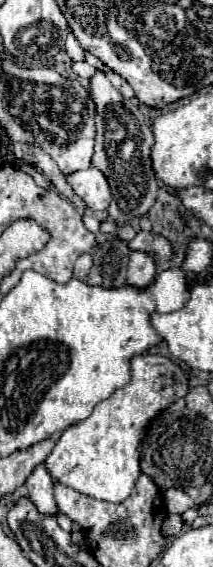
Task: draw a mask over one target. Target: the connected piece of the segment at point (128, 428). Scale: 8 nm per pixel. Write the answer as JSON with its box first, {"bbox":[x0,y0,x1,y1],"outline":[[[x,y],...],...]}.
{"bbox":[45,353,189,503],"outline":[[[145,353],[131,359],[131,375],[131,381],[123,389],[117,389],[109,399],[97,403],[89,419],[63,431],[45,459],[45,467],[53,481],[107,503],[121,503],[129,497],[135,479],[141,473],[137,445],[143,437],[147,419],[189,391],[183,369],[163,355]]]}

